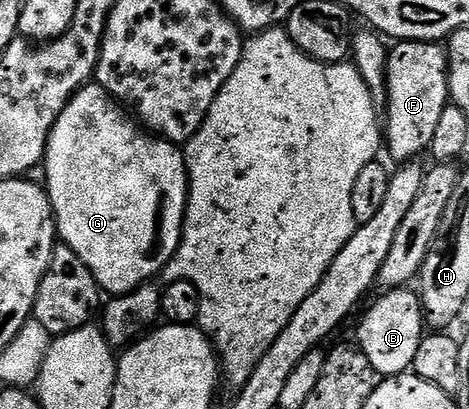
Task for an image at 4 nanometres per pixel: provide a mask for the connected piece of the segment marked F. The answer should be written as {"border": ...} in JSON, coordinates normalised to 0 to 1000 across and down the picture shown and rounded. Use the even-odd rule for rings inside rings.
{"border":[[[846,100],[829,115],[821,181],[829,257],[817,281],[817,350],[846,394],[881,394],[906,379],[928,328],[928,306],[949,262],[959,259],[957,127],[938,103]]]}

